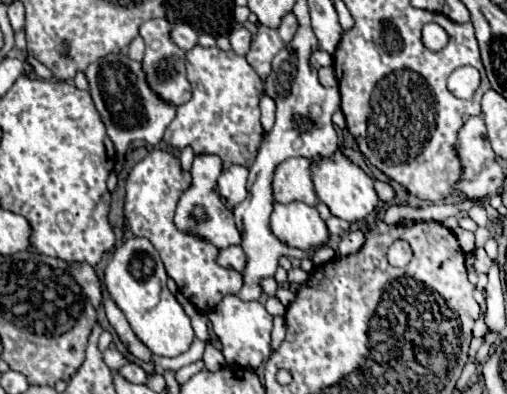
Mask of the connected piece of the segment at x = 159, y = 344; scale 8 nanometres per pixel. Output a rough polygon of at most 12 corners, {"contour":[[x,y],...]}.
{"contour":[[144,237],[114,251],[104,285],[154,355],[188,351],[194,329]]}

